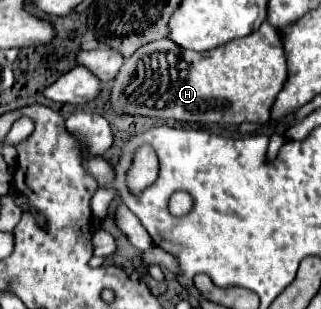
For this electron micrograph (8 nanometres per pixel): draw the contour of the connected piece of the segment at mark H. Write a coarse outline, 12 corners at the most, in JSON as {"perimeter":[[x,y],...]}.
{"perimeter":[[264,25],[206,53],[170,39],[120,69],[116,113],[268,123],[288,79]]}

